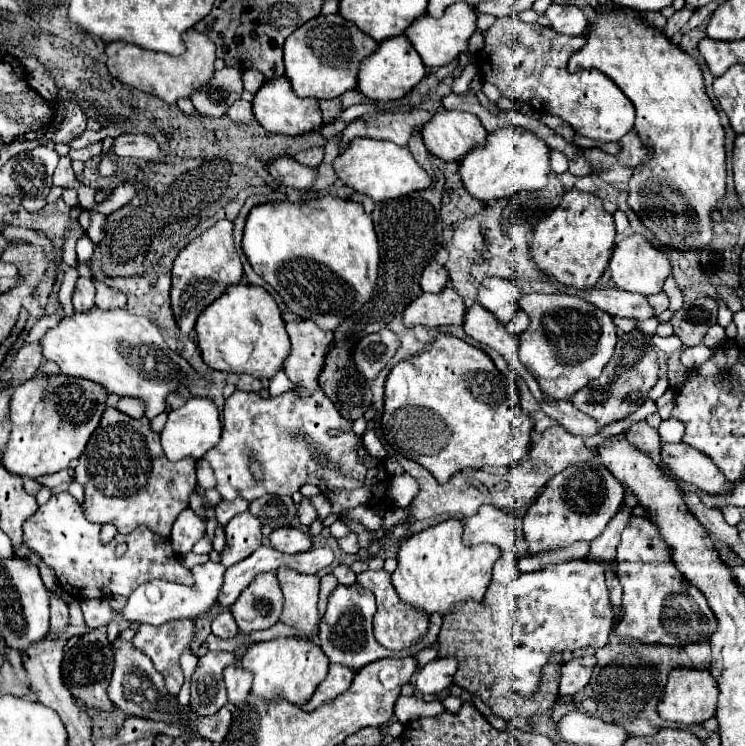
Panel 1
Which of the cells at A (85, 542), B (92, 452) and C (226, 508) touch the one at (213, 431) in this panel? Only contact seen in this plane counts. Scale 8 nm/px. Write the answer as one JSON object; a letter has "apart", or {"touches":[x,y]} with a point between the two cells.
{"A":"apart","B":{"touches":[170,459]},"C":"apart"}

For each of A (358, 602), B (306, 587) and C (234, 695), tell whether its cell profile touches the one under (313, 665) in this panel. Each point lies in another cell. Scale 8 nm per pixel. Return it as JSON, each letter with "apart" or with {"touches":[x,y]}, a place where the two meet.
{"A":{"touches":[323,652]},"B":{"touches":[306,639]},"C":{"touches":[246,672]}}

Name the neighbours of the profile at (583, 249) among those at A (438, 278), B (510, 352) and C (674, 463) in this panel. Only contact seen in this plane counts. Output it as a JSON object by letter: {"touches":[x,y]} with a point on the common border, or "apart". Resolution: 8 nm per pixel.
{"A":"apart","B":"apart","C":"apart"}

